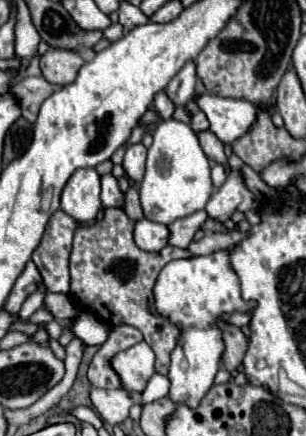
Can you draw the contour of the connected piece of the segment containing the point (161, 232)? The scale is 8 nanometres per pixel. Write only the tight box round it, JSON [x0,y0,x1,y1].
[135,217,169,251]

